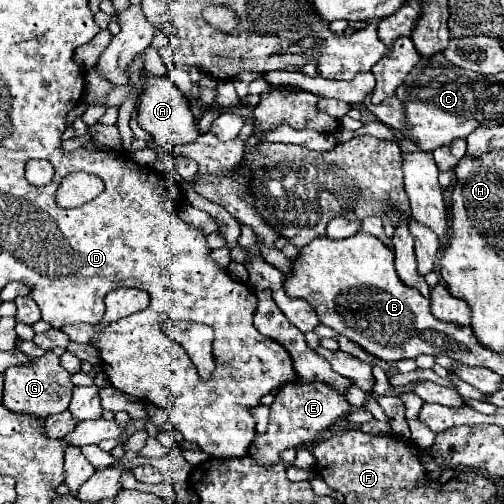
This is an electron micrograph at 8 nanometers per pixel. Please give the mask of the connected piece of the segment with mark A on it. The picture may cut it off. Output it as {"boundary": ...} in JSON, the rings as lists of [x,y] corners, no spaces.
{"boundary":[[[149,76],[143,92],[139,96],[137,104],[137,124],[147,130],[157,144],[187,144],[195,142],[199,136],[197,122],[193,118],[193,112],[189,110],[189,102],[185,94],[177,88],[177,84],[171,80],[171,76]]]}

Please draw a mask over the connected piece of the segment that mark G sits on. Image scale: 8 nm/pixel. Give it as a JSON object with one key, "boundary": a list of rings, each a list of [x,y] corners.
{"boundary":[[[47,350],[45,356],[33,358],[25,366],[11,366],[5,370],[3,406],[19,414],[47,418],[51,414],[59,414],[69,408],[71,390],[73,390],[71,376],[67,376],[65,370],[59,366],[59,356],[53,350]]]}

